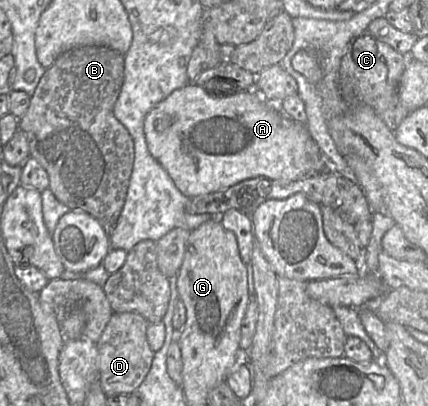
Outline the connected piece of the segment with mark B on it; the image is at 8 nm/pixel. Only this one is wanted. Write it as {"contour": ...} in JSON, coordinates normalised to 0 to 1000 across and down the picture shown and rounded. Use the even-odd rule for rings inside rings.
{"contour":[[[194,113],[164,121],[143,133],[126,158],[107,170],[93,195],[79,232],[70,244],[70,256],[58,281],[44,293],[44,320],[54,323],[65,345],[70,384],[84,392],[107,419],[114,436],[114,466],[136,495],[159,507],[164,517],[194,520],[220,534],[257,576],[269,562],[280,525],[287,515],[304,433],[313,399],[313,352],[297,318],[266,286],[266,259],[280,229],[290,200],[290,135],[245,113]]]}

